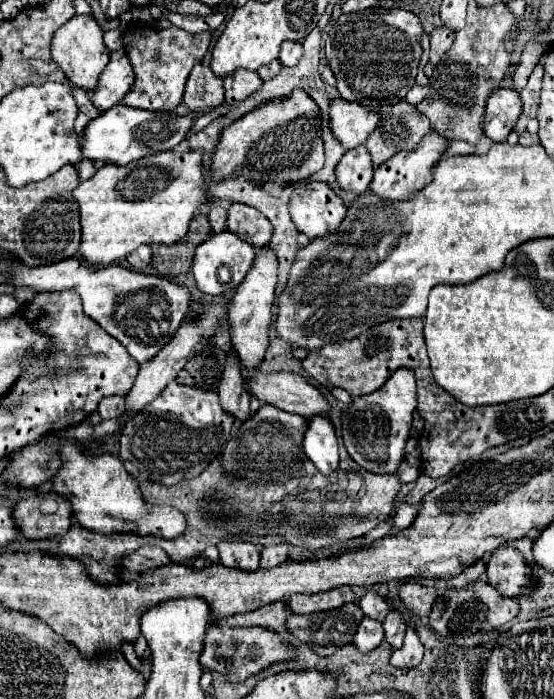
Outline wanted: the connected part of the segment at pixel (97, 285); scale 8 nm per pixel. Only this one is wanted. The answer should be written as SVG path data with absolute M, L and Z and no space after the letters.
M70 257L60 263L30 269L24 263L16 261L10 279L16 285L32 287L34 291L52 293L74 289L82 297L84 313L94 319L106 333L116 337L140 365L150 361L174 337L176 329L190 309L188 287L172 283L164 277L136 273L122 265L90 267Z

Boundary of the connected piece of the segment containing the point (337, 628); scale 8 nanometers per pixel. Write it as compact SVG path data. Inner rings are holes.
M348 603L334 611L290 615L290 619L286 619L286 629L300 643L312 647L316 655L330 657L336 649L352 643L362 617L362 609L356 603Z

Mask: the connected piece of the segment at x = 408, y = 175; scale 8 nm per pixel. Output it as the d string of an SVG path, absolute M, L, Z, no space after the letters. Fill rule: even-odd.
M436 129L430 131L430 135L426 135L426 139L422 139L422 143L414 151L400 151L398 155L394 155L386 163L382 163L374 171L370 191L382 199L392 199L392 201L410 199L414 193L422 191L422 187L426 187L430 183L434 163L438 163L442 159L442 153L446 151L448 145L450 145L450 141L442 139L442 135L436 133Z

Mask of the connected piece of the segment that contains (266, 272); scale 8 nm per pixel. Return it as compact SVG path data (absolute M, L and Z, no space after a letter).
M262 247L256 255L254 267L248 271L244 281L234 291L232 303L228 307L228 325L230 325L230 341L232 351L240 359L240 363L248 369L256 369L268 351L268 327L272 323L272 303L274 303L274 287L276 287L276 271L278 261L268 247Z

